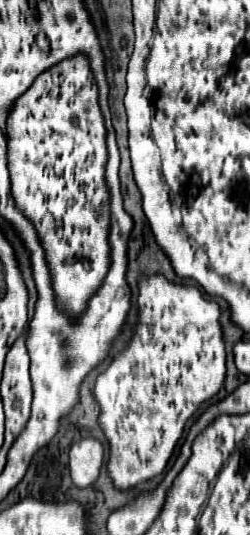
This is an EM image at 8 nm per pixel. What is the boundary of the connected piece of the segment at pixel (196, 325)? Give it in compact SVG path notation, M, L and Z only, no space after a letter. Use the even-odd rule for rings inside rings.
M163 274L139 278L139 320L129 344L113 356L113 362L95 380L93 398L99 406L97 424L109 444L107 472L117 490L133 490L139 482L149 482L159 476L183 436L187 420L197 412L199 404L219 394L225 380L225 340L221 330L221 308L207 300L195 286L169 282Z

